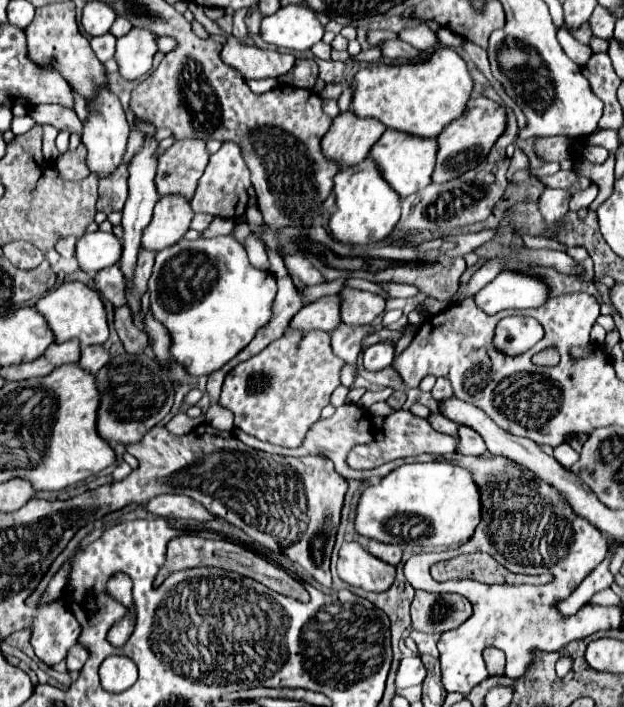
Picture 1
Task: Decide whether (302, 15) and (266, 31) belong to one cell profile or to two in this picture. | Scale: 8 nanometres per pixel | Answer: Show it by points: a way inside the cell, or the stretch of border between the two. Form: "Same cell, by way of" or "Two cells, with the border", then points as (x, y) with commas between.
Same cell, by way of (302, 18), (292, 24)

